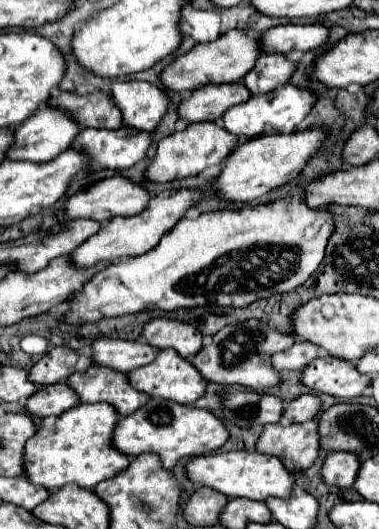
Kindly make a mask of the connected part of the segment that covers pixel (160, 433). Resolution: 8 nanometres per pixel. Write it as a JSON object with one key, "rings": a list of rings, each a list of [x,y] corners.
{"rings":[[[150,399],[138,411],[122,417],[112,433],[112,447],[128,457],[142,453],[156,453],[164,469],[172,469],[182,457],[206,455],[220,449],[228,439],[226,427],[208,409],[196,409],[192,405],[178,405],[174,401]]]}

